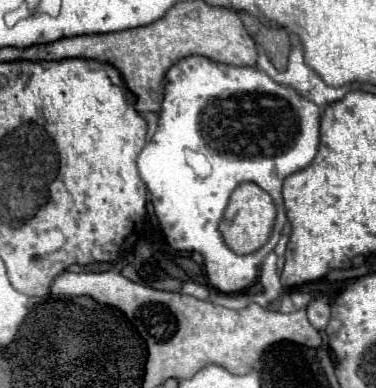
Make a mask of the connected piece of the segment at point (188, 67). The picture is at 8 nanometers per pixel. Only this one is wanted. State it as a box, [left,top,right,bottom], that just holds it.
[138,56,322,294]

